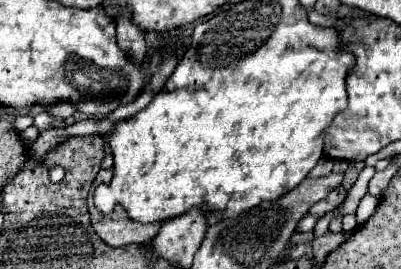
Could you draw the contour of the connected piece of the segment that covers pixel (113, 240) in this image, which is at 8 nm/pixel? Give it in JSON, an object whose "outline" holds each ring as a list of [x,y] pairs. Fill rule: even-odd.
{"outline":[[[113,167],[101,169],[90,188],[87,206],[92,218],[92,226],[96,234],[112,248],[120,248],[126,244],[146,244],[152,240],[160,228],[160,224],[138,224],[128,218],[126,210],[122,206],[116,206],[112,214],[102,214],[94,206],[94,190],[99,184],[109,184],[113,178]]]}

